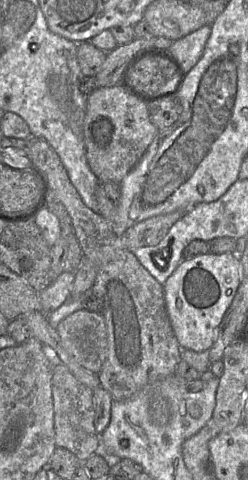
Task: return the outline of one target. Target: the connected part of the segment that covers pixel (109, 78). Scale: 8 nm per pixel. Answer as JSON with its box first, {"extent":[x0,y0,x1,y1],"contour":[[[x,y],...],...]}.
{"extent":[95,37,155,87],"contour":[[[135,37],[131,42],[117,45],[107,53],[105,62],[95,75],[98,87],[119,85],[130,58],[139,50],[154,46],[155,37]]]}

